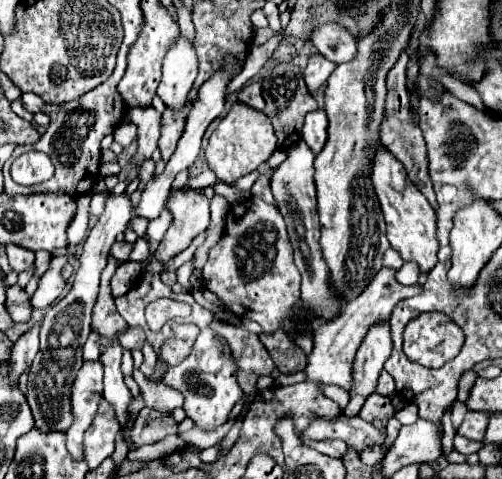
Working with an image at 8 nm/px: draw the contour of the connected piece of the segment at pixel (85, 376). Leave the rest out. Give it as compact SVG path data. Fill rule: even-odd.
M85 362L71 390L73 424L67 428L67 450L75 460L83 460L83 432L89 428L99 398L103 398L103 366L101 362Z

